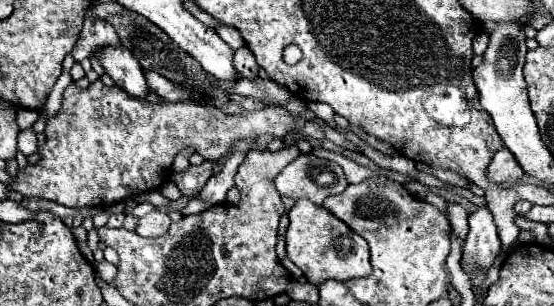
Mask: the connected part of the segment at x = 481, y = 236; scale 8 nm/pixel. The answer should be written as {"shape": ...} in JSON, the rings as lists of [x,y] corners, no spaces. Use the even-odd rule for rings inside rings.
{"shape":[[[476,207],[468,217],[468,225],[470,225],[470,231],[466,237],[462,261],[466,261],[466,265],[476,263],[488,269],[502,249],[498,227],[494,225],[494,217],[490,209]]]}

